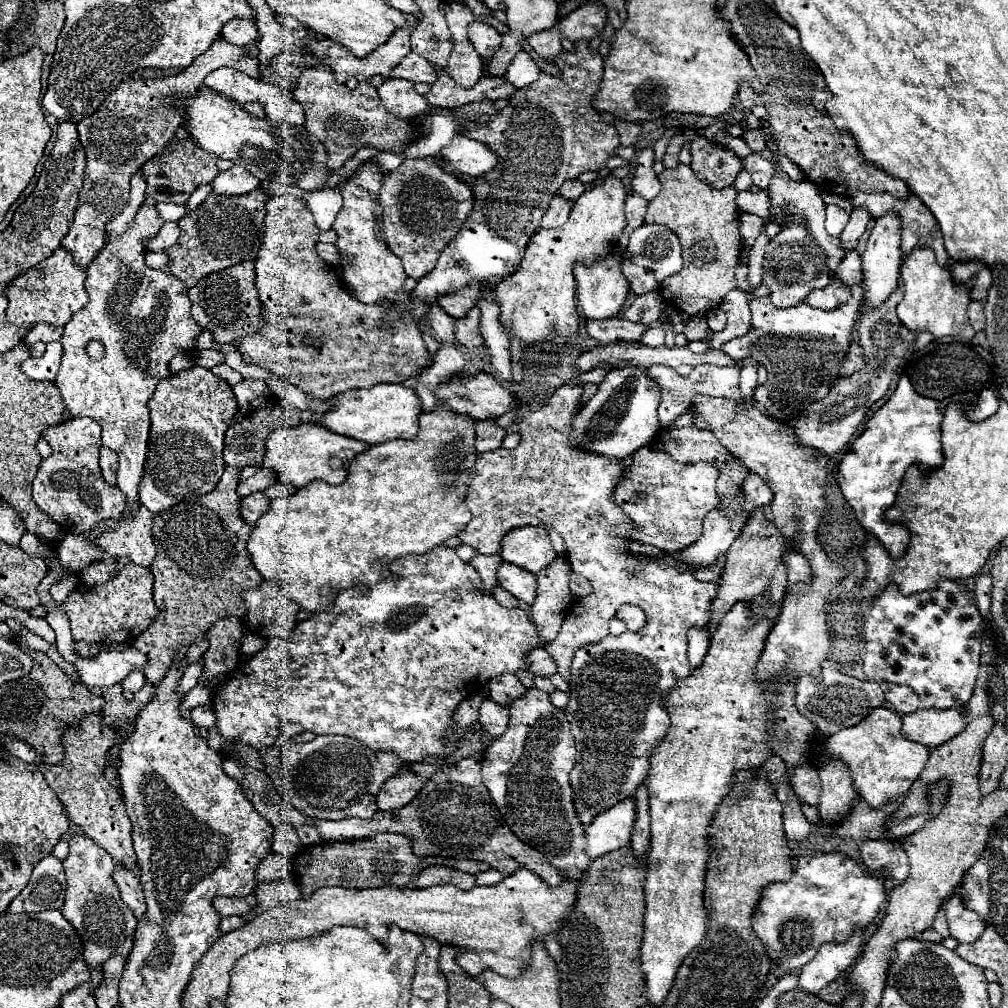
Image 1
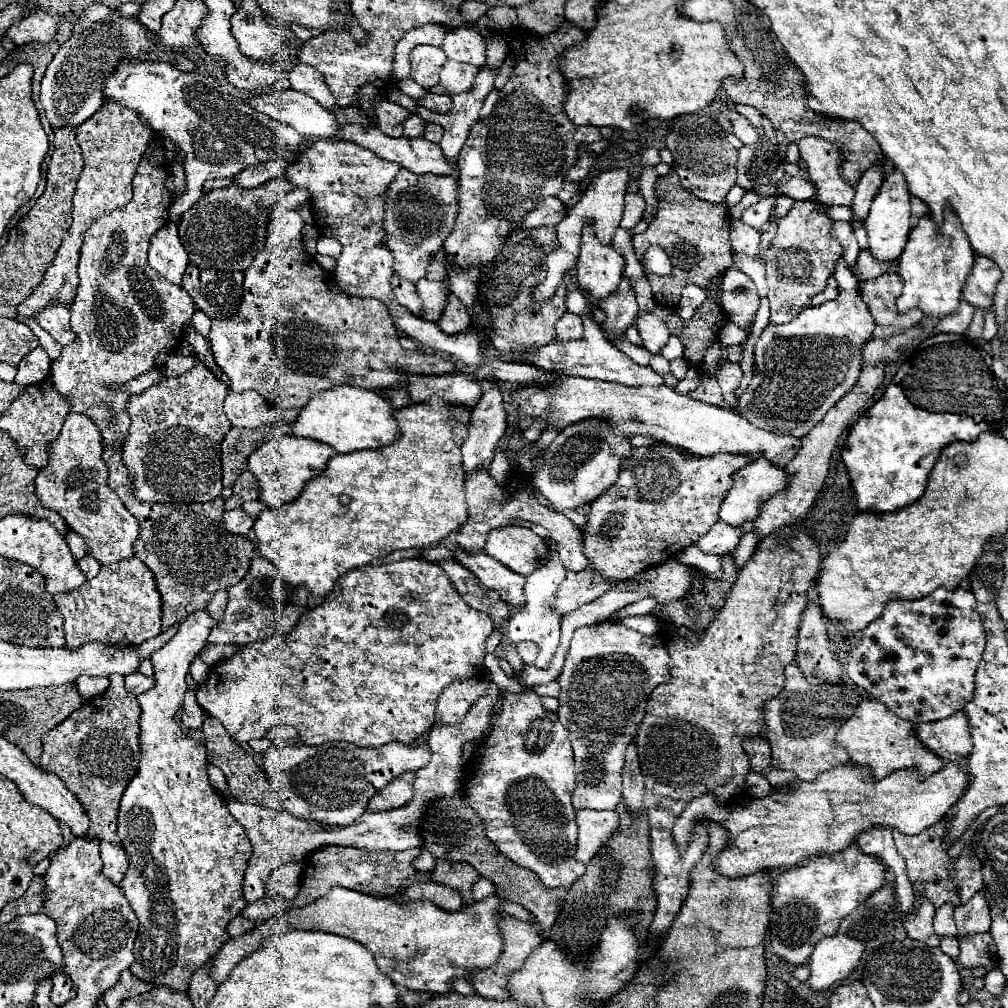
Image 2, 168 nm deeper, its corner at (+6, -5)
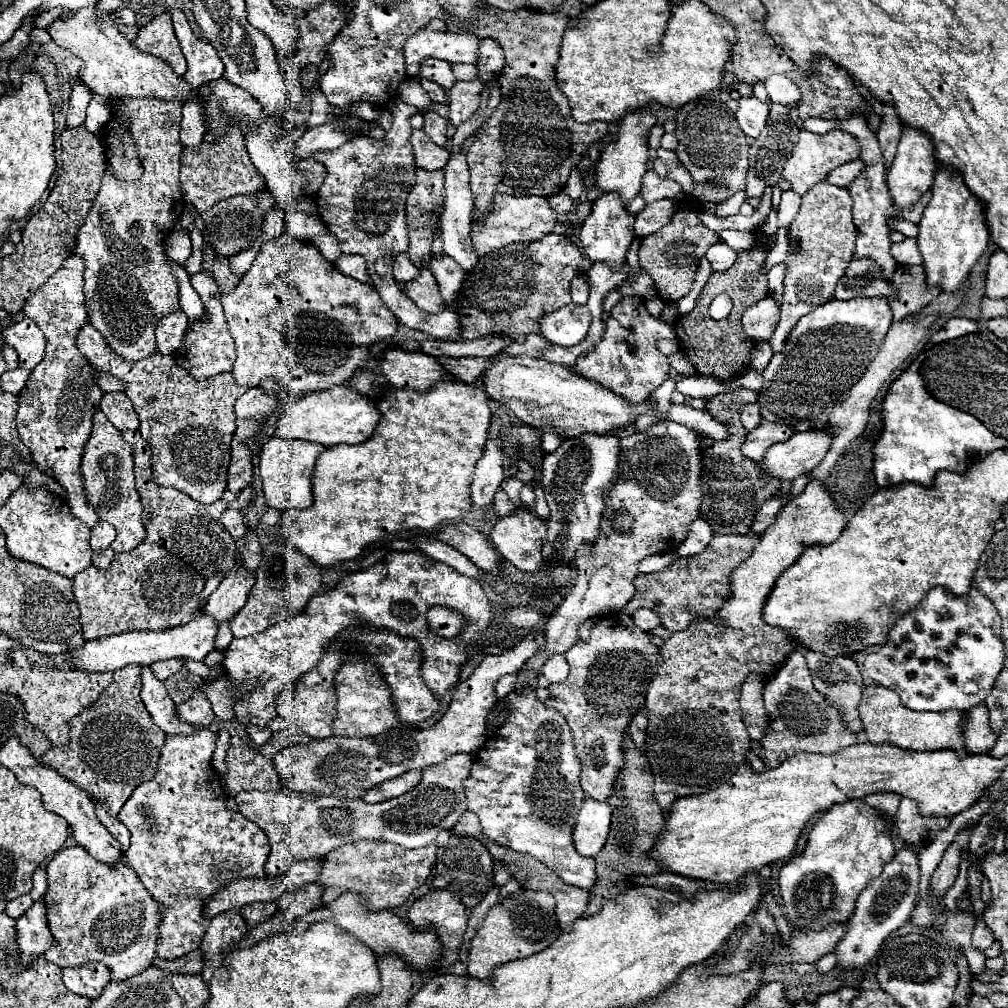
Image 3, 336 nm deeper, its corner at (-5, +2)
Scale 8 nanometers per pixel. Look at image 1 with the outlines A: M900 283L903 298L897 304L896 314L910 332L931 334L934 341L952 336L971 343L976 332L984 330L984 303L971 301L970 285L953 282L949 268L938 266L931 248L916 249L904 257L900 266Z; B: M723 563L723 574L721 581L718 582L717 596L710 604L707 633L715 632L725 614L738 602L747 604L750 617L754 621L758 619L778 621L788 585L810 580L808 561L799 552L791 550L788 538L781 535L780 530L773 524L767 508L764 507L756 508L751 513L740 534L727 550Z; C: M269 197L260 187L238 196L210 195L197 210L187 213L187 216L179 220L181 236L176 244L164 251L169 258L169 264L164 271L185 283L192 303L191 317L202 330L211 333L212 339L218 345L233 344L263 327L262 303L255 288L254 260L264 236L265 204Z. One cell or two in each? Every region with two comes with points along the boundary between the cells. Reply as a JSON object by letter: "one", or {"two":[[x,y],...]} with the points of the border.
{"A":{"two":[[972,301],[967,306],[967,315],[970,326],[975,333]]},"B":{"two":[[790,550],[786,549],[781,557],[782,564],[786,569],[786,580],[789,583]]},"C":{"two":[[253,261],[248,259],[213,271],[202,277],[188,289]]}}

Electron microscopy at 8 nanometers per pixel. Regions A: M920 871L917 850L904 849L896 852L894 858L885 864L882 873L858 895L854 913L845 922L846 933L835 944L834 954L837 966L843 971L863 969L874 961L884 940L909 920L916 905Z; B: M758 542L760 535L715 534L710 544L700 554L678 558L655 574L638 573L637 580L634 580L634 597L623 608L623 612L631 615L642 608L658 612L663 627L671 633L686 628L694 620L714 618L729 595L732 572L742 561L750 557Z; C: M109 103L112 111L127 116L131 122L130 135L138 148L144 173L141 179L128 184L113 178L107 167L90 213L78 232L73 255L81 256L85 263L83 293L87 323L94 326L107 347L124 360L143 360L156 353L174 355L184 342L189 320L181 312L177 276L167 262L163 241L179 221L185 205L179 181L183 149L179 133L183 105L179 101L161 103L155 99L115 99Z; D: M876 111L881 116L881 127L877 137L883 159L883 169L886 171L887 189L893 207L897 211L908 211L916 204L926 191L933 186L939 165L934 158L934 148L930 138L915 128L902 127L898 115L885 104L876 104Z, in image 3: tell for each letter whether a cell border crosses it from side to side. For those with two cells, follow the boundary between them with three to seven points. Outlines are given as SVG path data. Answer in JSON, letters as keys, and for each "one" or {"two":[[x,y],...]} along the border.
{"A":"one","B":"one","C":{"two":[[180,311],[164,315],[157,322],[155,327],[157,352]]},"D":{"two":[[903,127],[893,161],[886,172]]}}

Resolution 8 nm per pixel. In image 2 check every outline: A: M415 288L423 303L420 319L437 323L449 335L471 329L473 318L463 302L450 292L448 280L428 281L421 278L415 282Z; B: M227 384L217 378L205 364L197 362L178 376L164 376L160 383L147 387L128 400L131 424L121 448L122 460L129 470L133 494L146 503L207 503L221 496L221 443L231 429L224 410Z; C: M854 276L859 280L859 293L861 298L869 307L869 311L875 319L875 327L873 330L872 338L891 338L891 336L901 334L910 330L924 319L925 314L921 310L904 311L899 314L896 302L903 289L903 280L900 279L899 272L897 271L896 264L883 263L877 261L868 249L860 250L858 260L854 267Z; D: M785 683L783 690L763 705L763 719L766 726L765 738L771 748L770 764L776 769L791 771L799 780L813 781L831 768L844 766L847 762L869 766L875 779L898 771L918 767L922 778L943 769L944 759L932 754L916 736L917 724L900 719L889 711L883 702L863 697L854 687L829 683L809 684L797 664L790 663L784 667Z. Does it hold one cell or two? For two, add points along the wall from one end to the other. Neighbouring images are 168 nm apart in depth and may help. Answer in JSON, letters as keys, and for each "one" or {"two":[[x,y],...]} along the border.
{"A":{"two":[[449,291],[443,307],[437,322]]},"B":"one","C":{"two":[[896,270],[889,270],[879,276],[860,282]]},"D":{"two":[[863,697],[835,734],[835,741],[846,751],[850,761]]}}

